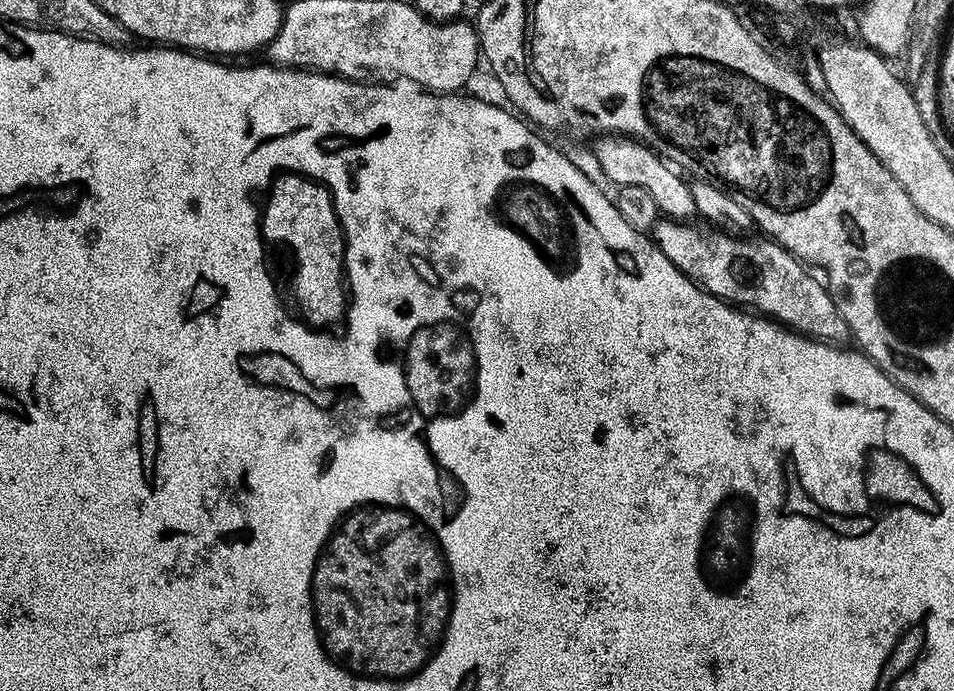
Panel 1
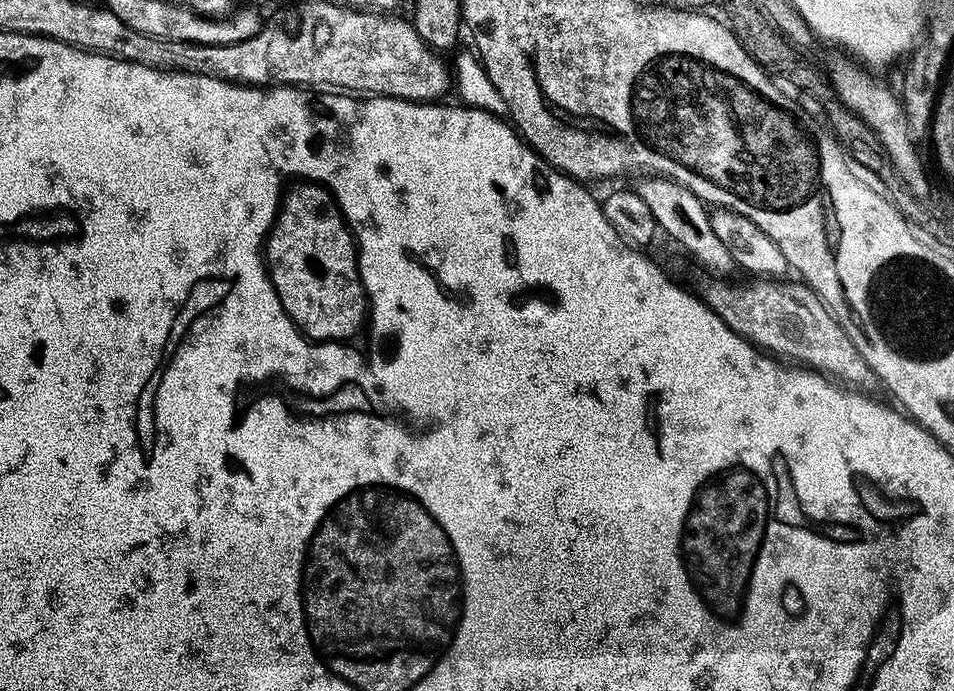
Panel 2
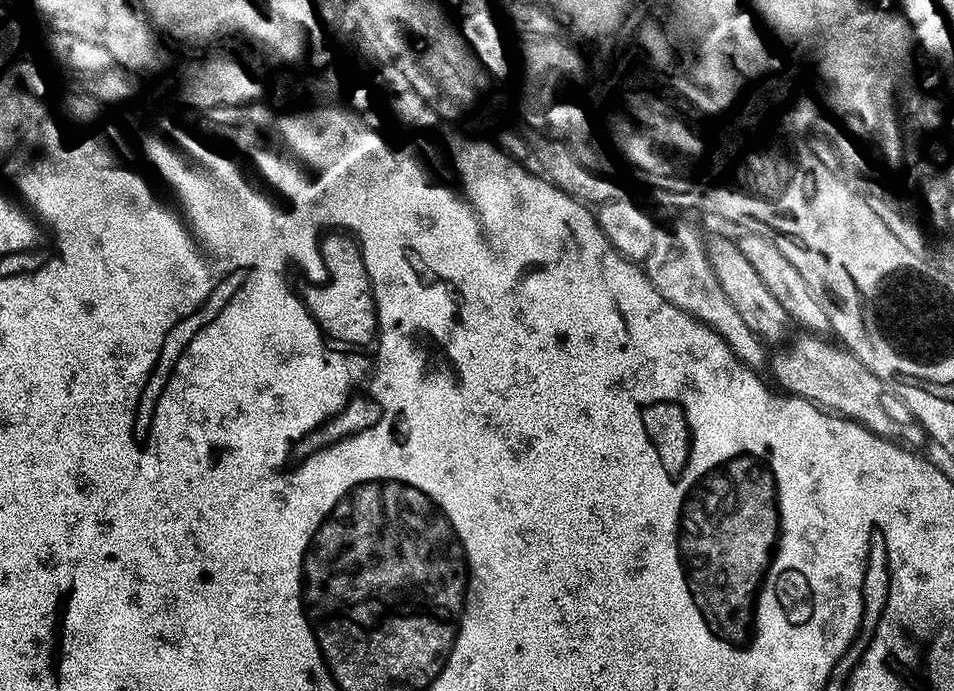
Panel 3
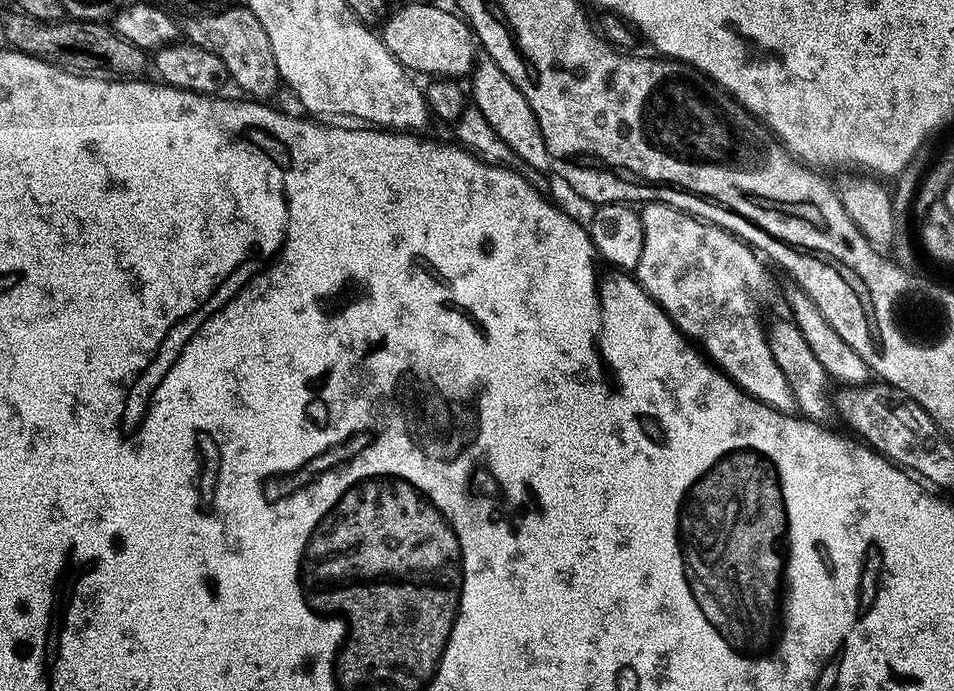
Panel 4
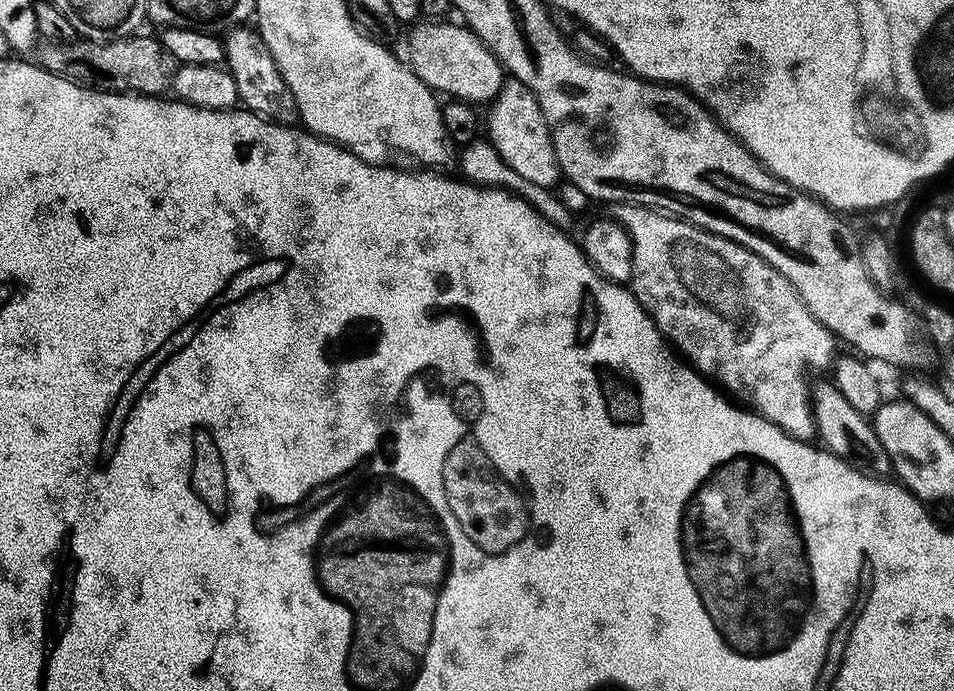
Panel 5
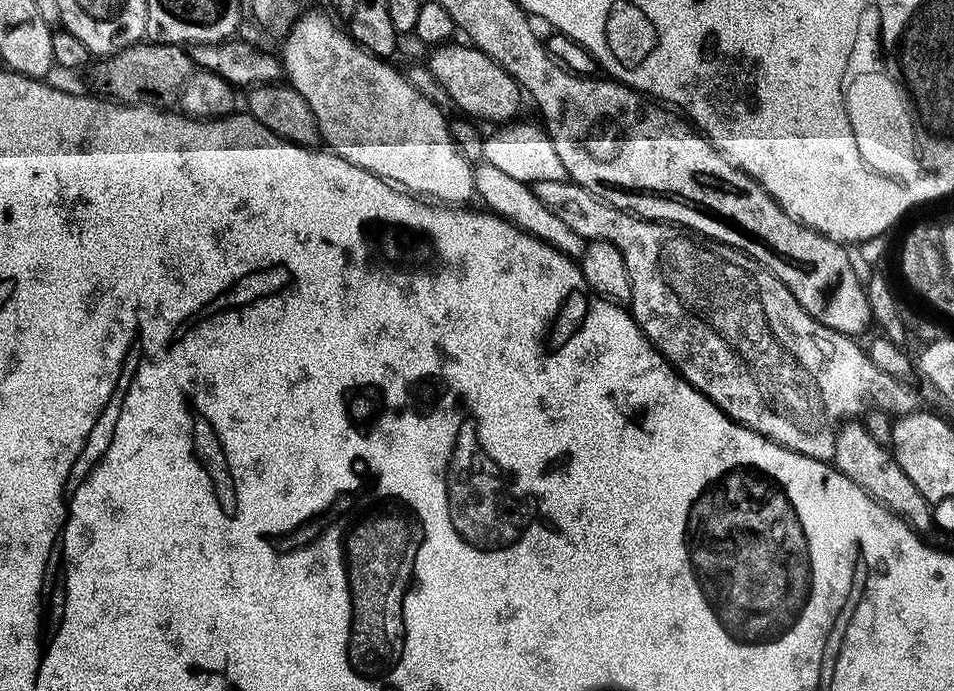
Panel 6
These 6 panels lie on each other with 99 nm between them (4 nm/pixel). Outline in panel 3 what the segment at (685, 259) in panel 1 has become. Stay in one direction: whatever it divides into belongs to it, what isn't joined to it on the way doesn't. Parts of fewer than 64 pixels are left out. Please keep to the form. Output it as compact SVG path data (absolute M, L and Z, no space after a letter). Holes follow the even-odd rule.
M811 330L799 334L801 336L794 337L789 346L788 356L776 356L772 360L772 376L785 393L819 404L821 409L834 412L845 420L853 420L874 435L885 436L901 445L916 446L912 444L926 440L924 427L913 418L906 402L902 402L902 398L898 398L855 354Z

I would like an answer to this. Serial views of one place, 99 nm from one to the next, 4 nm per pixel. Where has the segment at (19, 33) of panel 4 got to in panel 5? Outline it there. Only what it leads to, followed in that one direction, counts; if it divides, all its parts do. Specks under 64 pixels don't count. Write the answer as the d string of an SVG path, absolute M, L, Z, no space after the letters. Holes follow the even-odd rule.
M140 35L119 36L116 40L77 38L67 42L44 42L38 48L38 63L47 72L101 92L163 97L172 87L178 63L155 35Z

